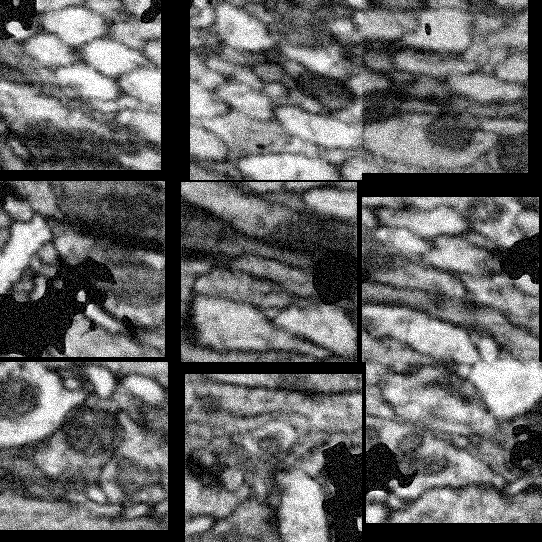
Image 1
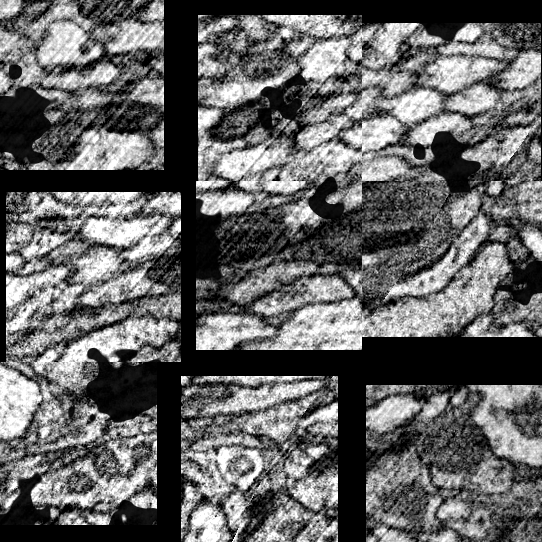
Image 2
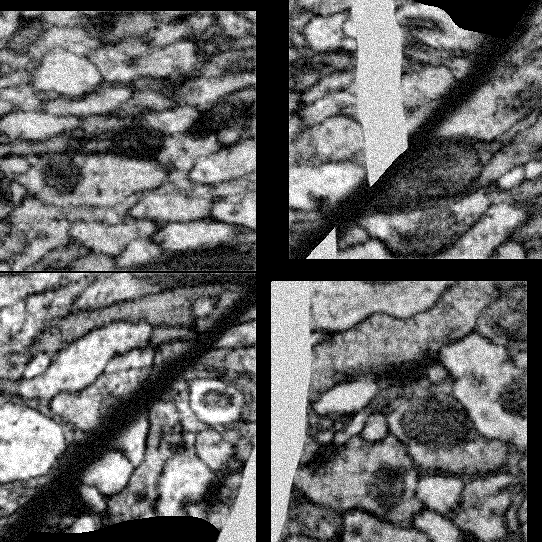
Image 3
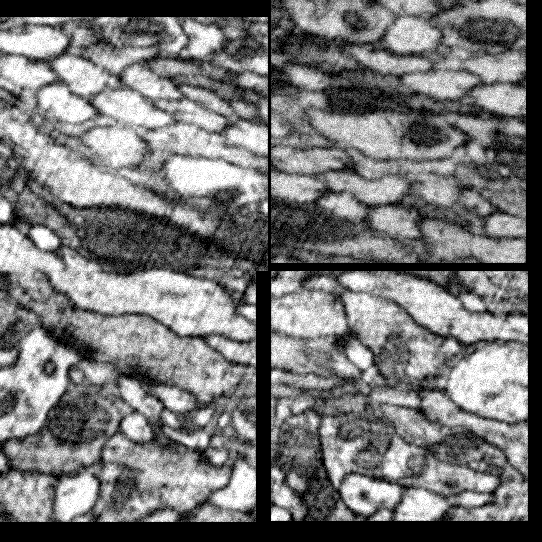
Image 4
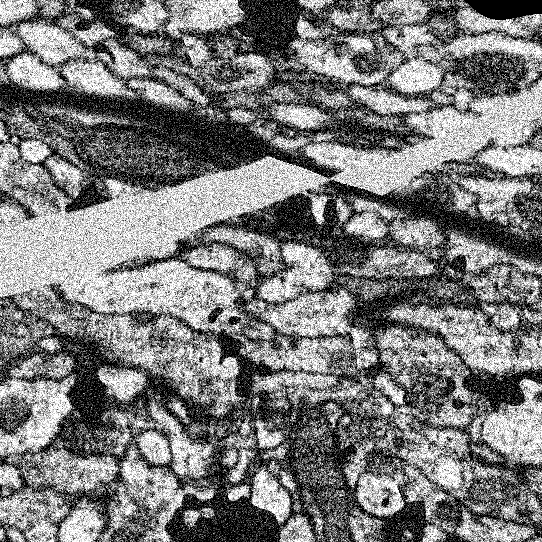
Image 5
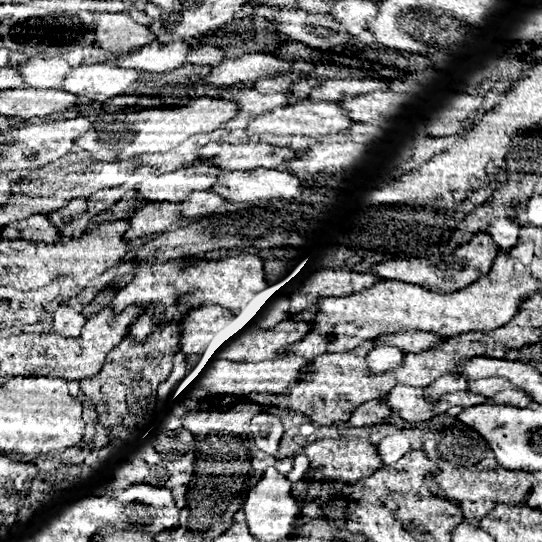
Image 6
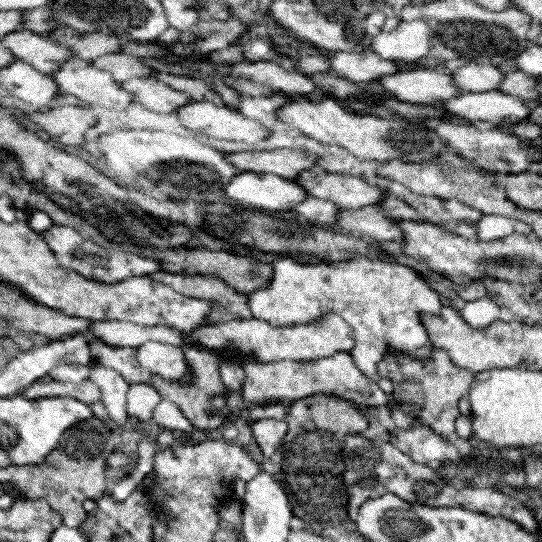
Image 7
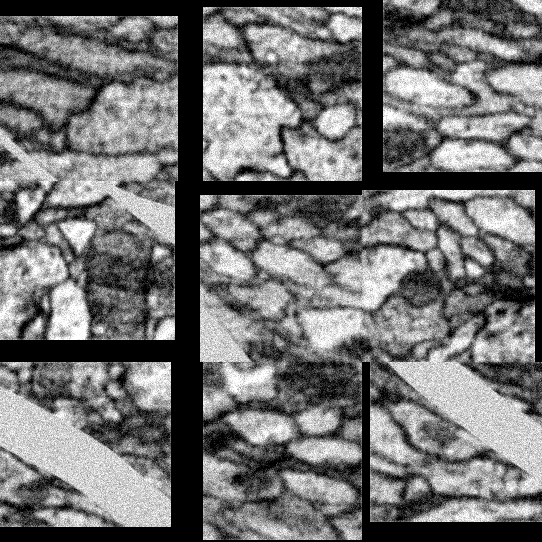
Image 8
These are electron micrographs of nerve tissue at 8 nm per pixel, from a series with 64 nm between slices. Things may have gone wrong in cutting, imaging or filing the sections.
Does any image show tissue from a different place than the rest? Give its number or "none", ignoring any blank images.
none

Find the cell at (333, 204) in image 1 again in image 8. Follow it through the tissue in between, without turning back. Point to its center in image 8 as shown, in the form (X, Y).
(458, 156)

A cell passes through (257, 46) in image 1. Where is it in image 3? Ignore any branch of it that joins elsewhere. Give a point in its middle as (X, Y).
(326, 33)

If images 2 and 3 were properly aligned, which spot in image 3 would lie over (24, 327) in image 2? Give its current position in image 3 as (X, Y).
(9, 333)

